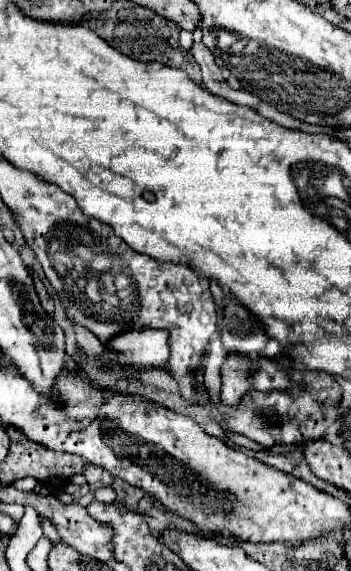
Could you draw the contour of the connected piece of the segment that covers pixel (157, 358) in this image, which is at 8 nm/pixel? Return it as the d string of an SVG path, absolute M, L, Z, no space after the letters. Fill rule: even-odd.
M129 329L113 335L105 349L115 353L119 361L129 361L145 369L163 367L169 359L169 333L165 329Z

